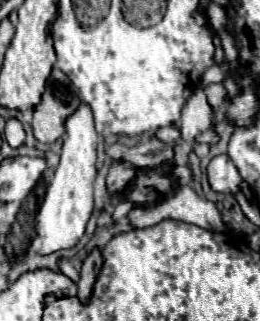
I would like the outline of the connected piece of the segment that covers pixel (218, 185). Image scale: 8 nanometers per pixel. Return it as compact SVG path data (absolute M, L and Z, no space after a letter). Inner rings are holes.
M218 155L208 165L208 181L210 187L218 193L238 193L240 191L240 173L236 171L236 165L228 159L228 155Z

